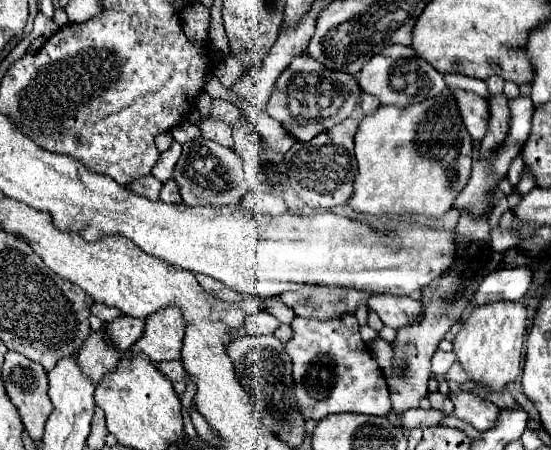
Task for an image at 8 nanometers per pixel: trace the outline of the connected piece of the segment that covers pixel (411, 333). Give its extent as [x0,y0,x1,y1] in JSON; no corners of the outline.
[386,245,502,413]

